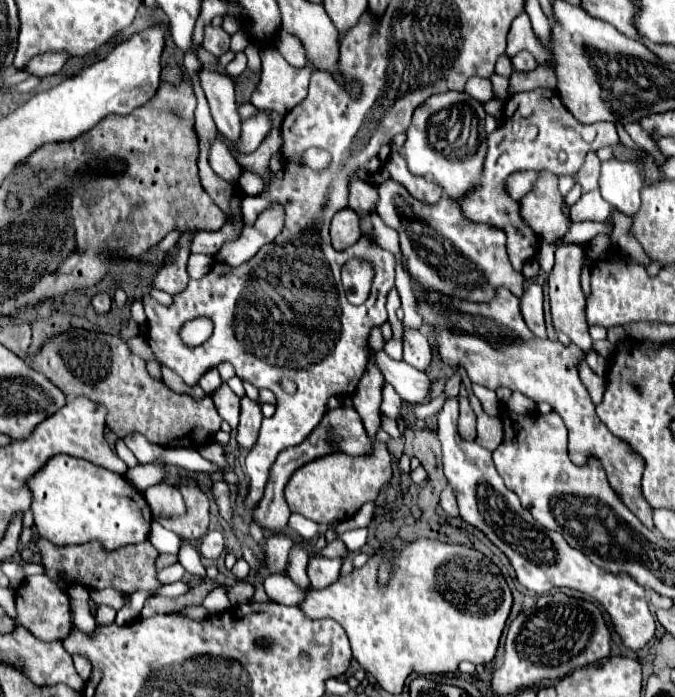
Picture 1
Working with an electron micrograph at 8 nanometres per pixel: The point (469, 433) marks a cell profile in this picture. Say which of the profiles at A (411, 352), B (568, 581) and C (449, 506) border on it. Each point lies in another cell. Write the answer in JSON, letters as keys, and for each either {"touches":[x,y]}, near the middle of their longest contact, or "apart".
{"A":"apart","B":{"touches":[457,423]},"C":"apart"}

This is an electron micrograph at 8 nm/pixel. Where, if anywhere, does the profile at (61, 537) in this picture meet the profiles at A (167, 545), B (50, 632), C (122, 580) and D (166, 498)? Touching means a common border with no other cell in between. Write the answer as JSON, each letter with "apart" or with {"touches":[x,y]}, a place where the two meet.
{"A":{"touches":[150,529]},"B":"apart","C":{"touches":[90,541]},"D":{"touches":[148,504]}}

